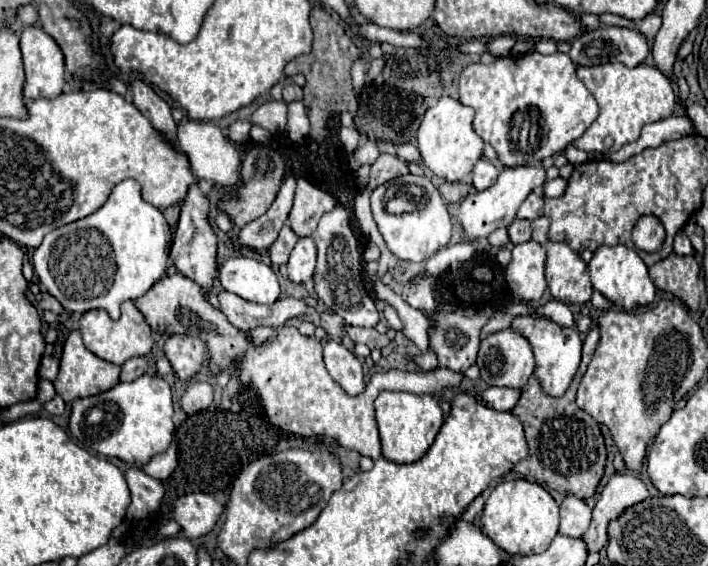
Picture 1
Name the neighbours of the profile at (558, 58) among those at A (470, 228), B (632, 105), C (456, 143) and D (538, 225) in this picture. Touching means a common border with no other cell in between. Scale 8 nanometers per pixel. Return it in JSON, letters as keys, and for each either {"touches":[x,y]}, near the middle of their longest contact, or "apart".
{"A":{"touches":[522,164]},"B":{"touches":[594,99]},"C":{"touches":[472,120]},"D":"apart"}

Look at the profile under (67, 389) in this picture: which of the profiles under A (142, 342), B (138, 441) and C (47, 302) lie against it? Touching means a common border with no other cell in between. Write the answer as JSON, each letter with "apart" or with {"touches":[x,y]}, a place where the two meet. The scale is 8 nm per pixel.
{"A":{"touches":[94,353]},"B":{"touches":[96,394]},"C":"apart"}

